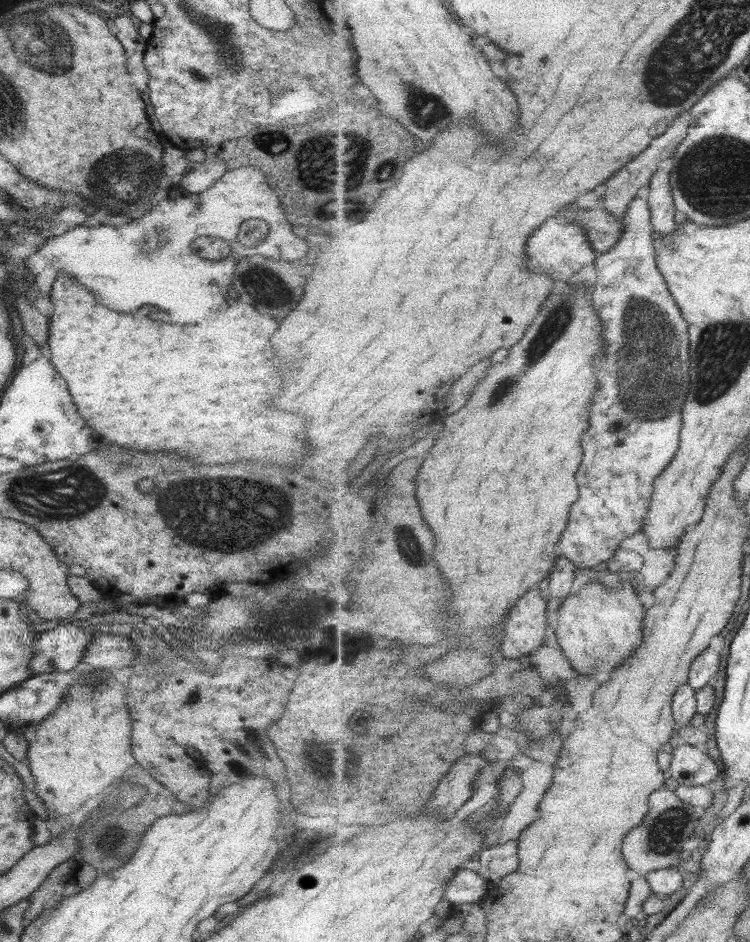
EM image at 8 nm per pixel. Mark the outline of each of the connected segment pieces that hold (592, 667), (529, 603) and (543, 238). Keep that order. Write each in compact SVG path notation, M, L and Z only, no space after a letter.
M628 579L617 588L609 588L602 580L586 582L562 602L557 615L558 645L581 675L597 677L600 672L613 672L644 639L646 610Z
M533 588L508 614L503 630L506 632L500 646L501 656L517 659L532 654L547 638L547 601L538 588Z
M551 217L539 230L533 232L527 244L528 266L537 274L549 275L564 282L576 277L577 272L587 264L593 264L598 253L593 249L585 228L575 225L571 219Z

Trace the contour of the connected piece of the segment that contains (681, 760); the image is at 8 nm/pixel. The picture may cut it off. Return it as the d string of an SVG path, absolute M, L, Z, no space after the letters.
M680 743L674 751L670 752L672 755L672 761L669 772L679 785L709 786L710 783L719 776L719 772L721 772L721 770L723 772L723 764L721 764L722 769L719 768L720 764L715 763L713 758L709 758L709 756L707 756L707 752L705 752L702 747L693 747L693 745L689 743Z

